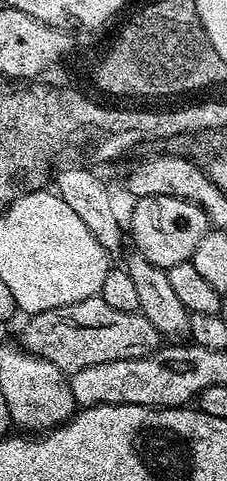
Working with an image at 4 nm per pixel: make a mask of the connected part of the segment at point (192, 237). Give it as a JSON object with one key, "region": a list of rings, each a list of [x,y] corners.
{"region":[[[150,195],[144,199],[135,199],[135,208],[131,211],[131,227],[129,223],[129,239],[135,242],[134,250],[153,264],[154,267],[169,268],[181,265],[190,260],[193,249],[197,249],[197,241],[209,230],[207,215],[197,203],[188,199],[178,199],[172,195]]]}

